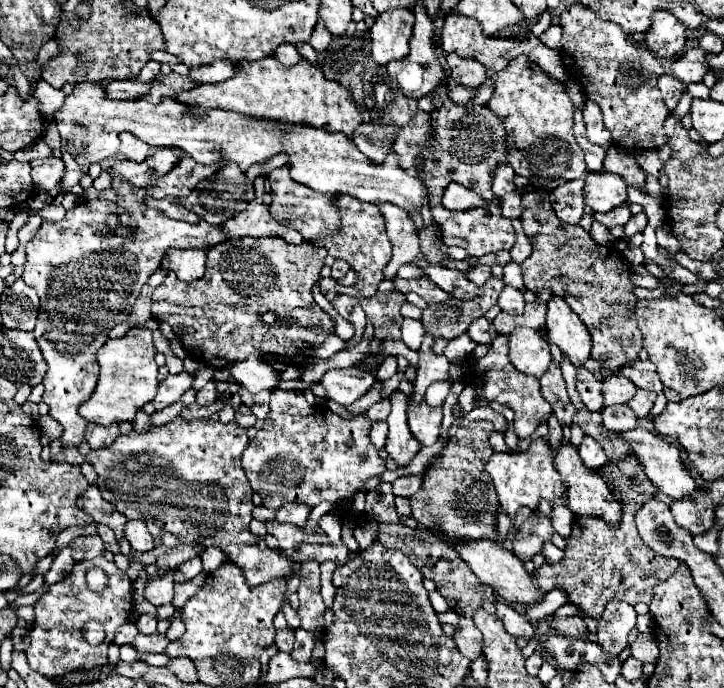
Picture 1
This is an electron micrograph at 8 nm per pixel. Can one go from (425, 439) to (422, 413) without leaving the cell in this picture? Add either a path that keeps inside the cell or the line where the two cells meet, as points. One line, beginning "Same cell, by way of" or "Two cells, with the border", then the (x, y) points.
Same cell, by way of (424, 426)

